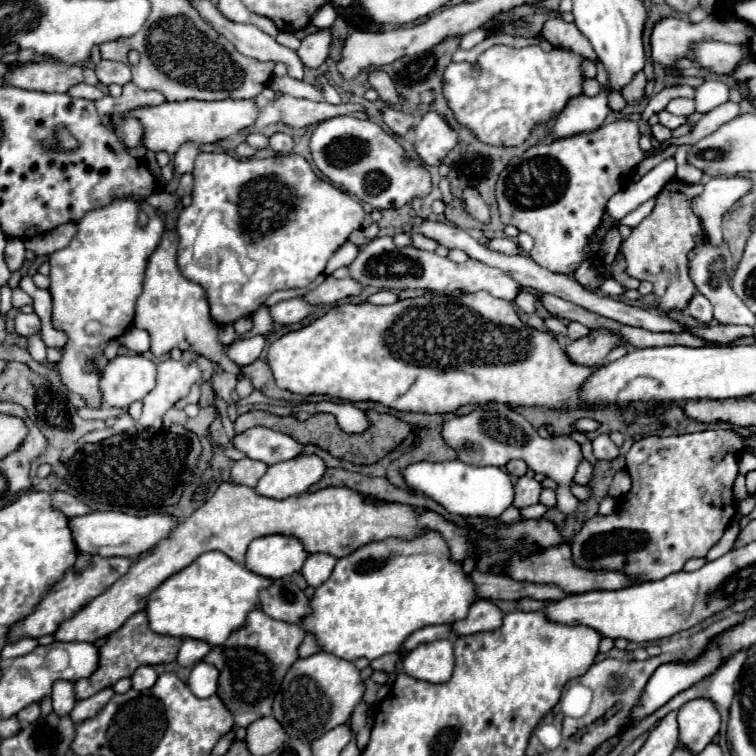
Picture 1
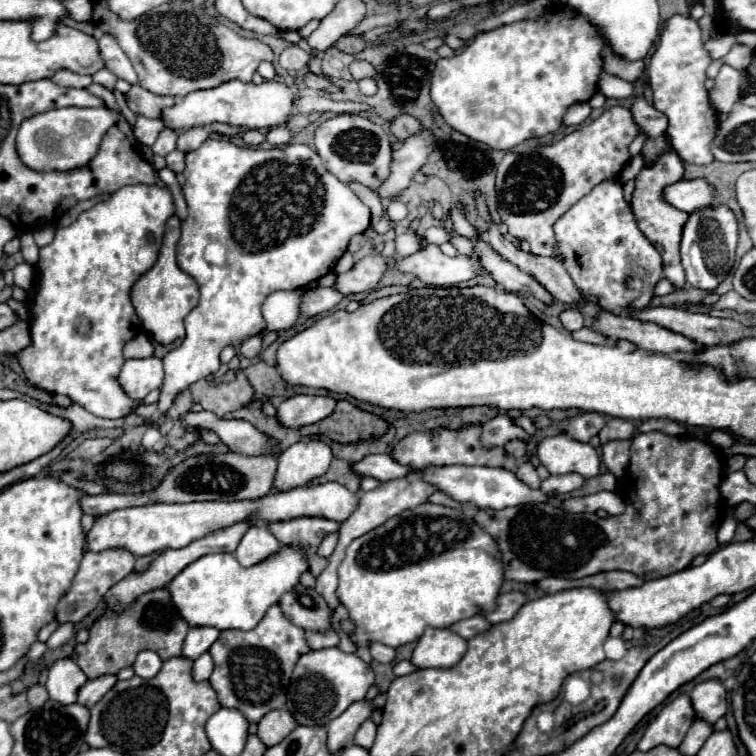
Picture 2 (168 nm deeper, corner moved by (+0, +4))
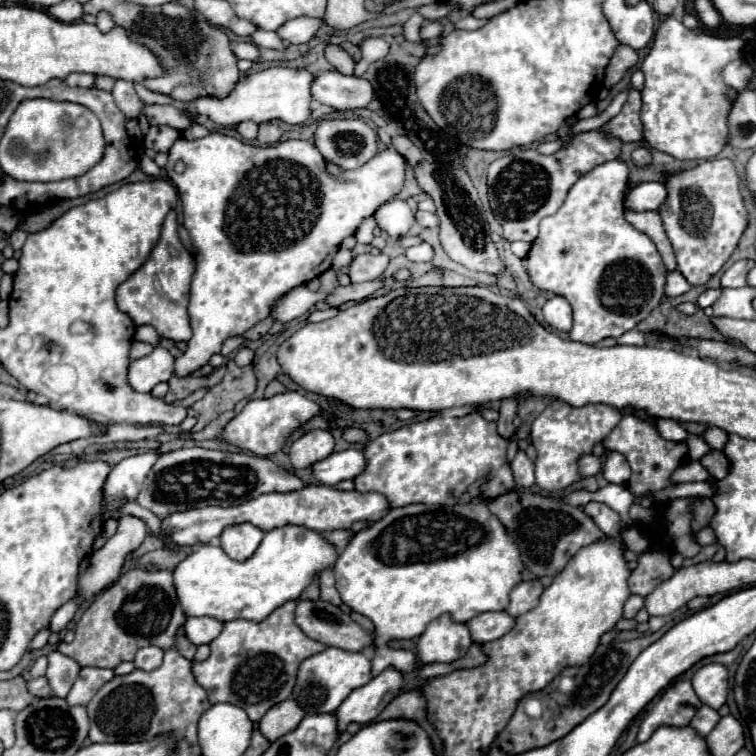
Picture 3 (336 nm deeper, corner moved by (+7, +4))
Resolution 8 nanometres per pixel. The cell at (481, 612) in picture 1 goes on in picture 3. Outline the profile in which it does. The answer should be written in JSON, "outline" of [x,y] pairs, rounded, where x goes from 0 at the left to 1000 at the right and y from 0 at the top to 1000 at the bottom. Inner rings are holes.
{"outline":[[[713,767],[689,770],[689,772],[676,783],[676,799],[673,799],[671,810],[673,810],[676,815],[689,815],[689,812],[700,810],[702,804],[710,802],[716,783],[718,783],[718,772],[716,772]]]}

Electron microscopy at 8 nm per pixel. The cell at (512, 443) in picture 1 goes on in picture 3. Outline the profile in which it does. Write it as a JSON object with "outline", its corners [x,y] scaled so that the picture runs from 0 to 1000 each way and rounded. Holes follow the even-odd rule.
{"outline":[[[784,601],[769,606],[769,611],[766,611],[769,630],[787,630],[792,622],[795,622],[795,606],[790,606]]]}

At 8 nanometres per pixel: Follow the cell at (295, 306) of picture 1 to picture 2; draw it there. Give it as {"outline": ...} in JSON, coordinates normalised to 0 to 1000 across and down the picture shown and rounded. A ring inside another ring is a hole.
{"outline":[[[413,381],[413,384],[405,384],[402,392],[399,392],[399,399],[397,399],[397,418],[402,421],[413,421],[418,415],[426,415],[426,413],[434,413],[439,410],[442,405],[447,405],[447,399],[452,397],[455,392],[450,386],[444,386],[442,381]]]}

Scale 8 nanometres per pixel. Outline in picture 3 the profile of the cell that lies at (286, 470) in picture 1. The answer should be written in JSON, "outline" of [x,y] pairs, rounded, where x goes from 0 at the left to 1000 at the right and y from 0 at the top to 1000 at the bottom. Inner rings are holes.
{"outline":[[[411,569],[385,587],[385,614],[388,619],[406,619],[440,598],[440,577],[435,569]]]}

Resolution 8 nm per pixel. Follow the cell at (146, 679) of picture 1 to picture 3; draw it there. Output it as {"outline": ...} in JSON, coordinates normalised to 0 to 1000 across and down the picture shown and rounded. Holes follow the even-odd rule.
{"outline":[[[194,854],[194,857],[187,857],[181,860],[179,865],[179,884],[187,884],[187,886],[205,886],[208,881],[213,881],[216,876],[216,857],[208,857],[208,854]]]}

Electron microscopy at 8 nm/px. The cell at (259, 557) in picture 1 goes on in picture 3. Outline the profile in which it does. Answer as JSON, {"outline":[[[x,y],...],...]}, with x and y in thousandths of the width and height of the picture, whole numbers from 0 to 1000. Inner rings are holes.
{"outline":[[[311,693],[298,698],[290,714],[292,714],[292,725],[303,738],[321,743],[340,728],[343,717],[348,714],[348,701],[343,701],[335,693]]]}

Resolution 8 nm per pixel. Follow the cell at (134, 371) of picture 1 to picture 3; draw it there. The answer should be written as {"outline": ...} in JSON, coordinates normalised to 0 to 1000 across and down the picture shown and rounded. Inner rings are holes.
{"outline":[[[208,458],[197,471],[176,476],[171,484],[171,508],[181,519],[200,519],[210,505],[221,505],[229,497],[231,474],[224,463]]]}

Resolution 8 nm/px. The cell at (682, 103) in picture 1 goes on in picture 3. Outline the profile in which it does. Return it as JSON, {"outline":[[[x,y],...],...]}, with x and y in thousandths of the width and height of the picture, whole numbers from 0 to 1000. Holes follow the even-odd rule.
{"outline":[[[882,21],[872,32],[861,69],[848,85],[853,98],[853,116],[848,119],[851,185],[861,196],[898,212],[946,209],[962,190],[962,153],[972,132],[964,127],[964,114],[954,106],[954,90],[975,79],[980,66],[980,50],[951,50],[933,42],[919,45],[890,21]]]}

